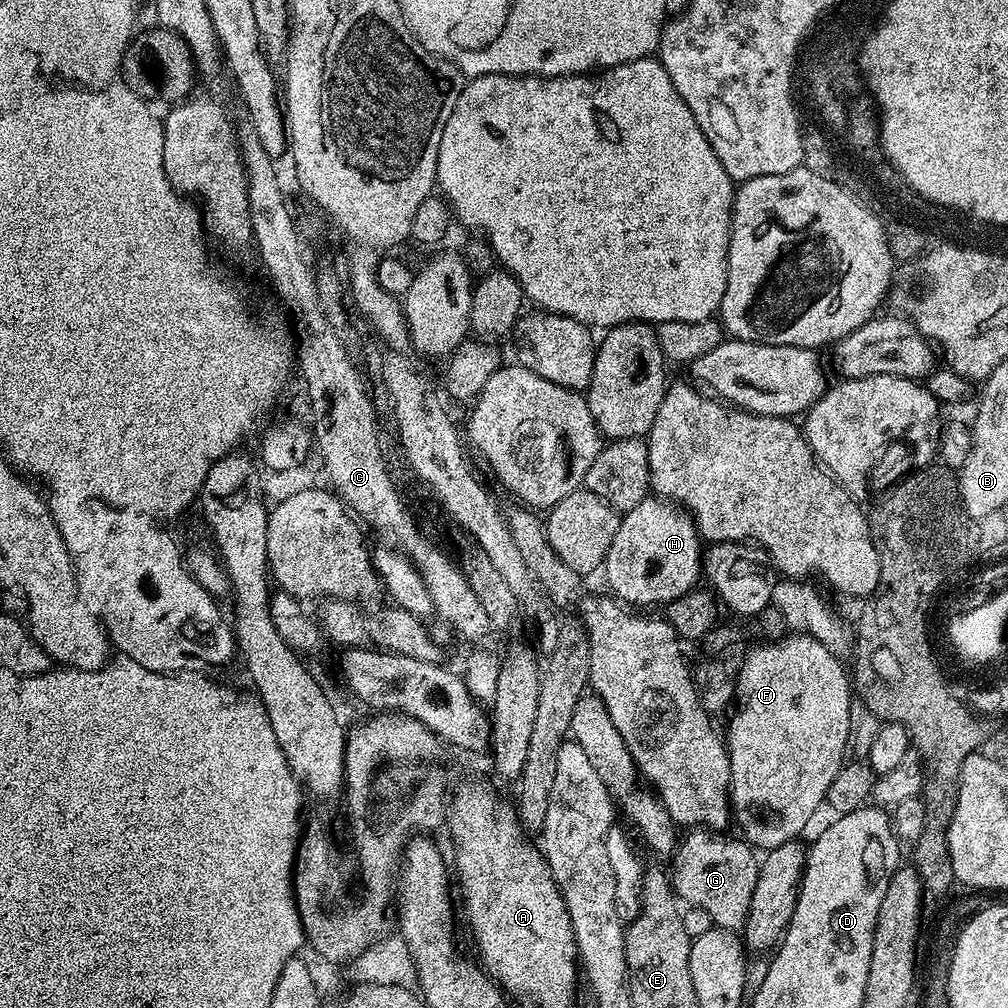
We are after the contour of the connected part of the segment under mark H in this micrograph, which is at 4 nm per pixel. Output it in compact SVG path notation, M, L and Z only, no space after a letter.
M648 494L621 515L604 564L608 568L608 584L617 601L628 606L666 606L697 587L696 579L699 581L702 576L702 537L695 520L681 505Z

